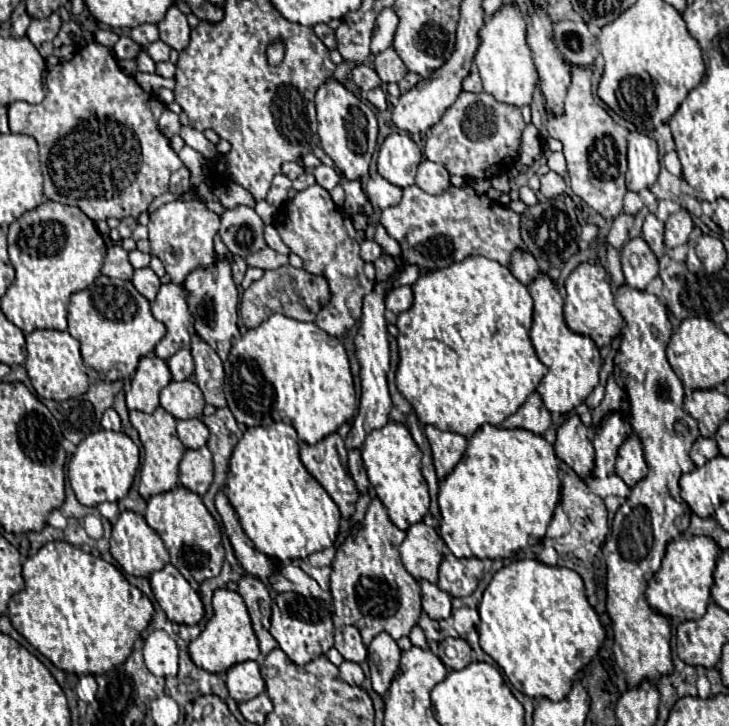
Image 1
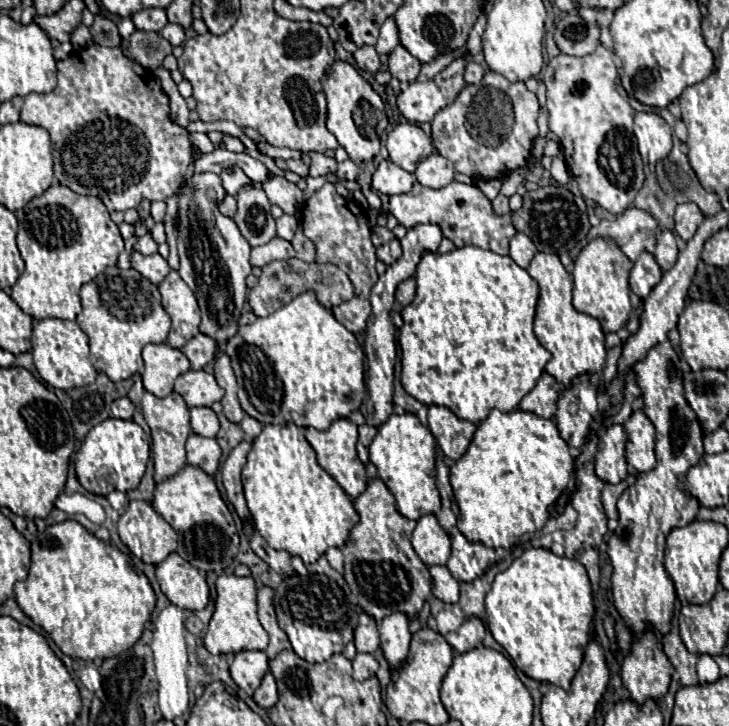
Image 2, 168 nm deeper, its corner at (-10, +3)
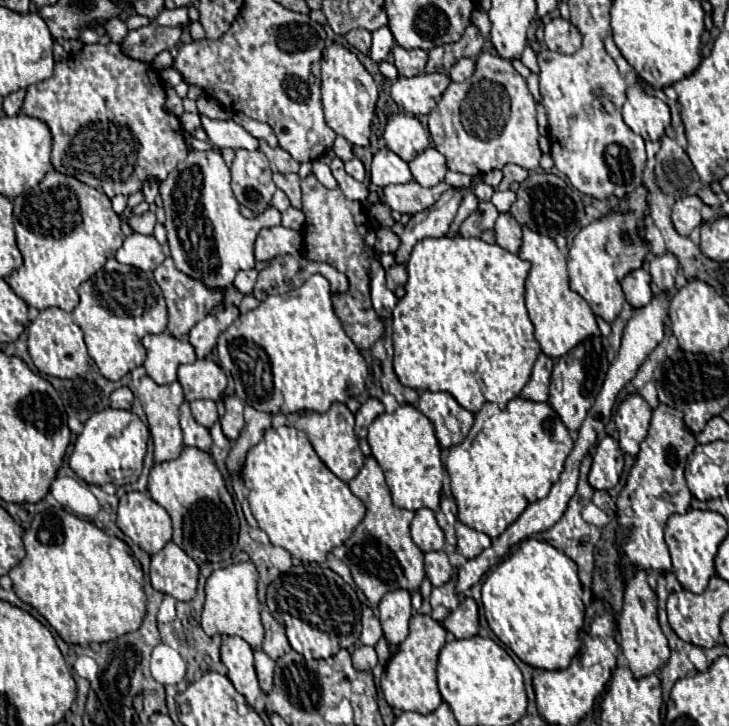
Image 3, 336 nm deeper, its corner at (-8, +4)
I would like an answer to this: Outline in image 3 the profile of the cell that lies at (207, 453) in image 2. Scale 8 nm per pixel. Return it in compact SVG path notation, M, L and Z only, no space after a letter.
M184 401L180 405L180 427L184 433L184 445L198 447L202 451L210 451L210 445L212 445L210 431L206 427L202 427L200 423L196 423L196 419L190 413L188 401Z

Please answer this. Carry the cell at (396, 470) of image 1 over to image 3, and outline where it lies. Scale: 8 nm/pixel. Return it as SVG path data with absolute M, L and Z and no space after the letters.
M400 405L394 413L382 413L368 427L368 443L380 469L384 471L394 505L418 511L422 507L438 509L446 469L440 455L440 443L430 419L414 405Z

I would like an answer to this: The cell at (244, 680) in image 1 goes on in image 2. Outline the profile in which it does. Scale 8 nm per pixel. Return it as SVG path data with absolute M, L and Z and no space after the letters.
M244 650L234 654L230 664L232 680L242 688L248 696L254 694L254 690L260 686L262 678L268 672L268 656L260 650Z

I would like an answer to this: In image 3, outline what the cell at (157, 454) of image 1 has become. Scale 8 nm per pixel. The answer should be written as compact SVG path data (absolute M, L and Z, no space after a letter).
M144 375L140 379L138 399L140 399L142 407L144 407L146 417L148 417L150 433L152 433L152 439L154 439L154 459L156 459L156 463L176 459L180 455L182 447L184 447L182 429L180 429L180 423L178 423L178 409L180 409L182 401L184 401L184 393L182 393L180 383L174 381L170 385L158 385L148 375Z

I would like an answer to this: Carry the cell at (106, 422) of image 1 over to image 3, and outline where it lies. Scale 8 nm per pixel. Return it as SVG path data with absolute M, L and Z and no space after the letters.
M118 387L110 397L110 407L130 409L130 405L132 405L132 391L128 387Z

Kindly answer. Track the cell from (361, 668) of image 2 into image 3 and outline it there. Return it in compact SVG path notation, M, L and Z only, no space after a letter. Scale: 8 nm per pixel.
M358 645L356 651L352 653L352 665L358 671L372 671L374 665L376 665L376 651L374 651L374 647Z

